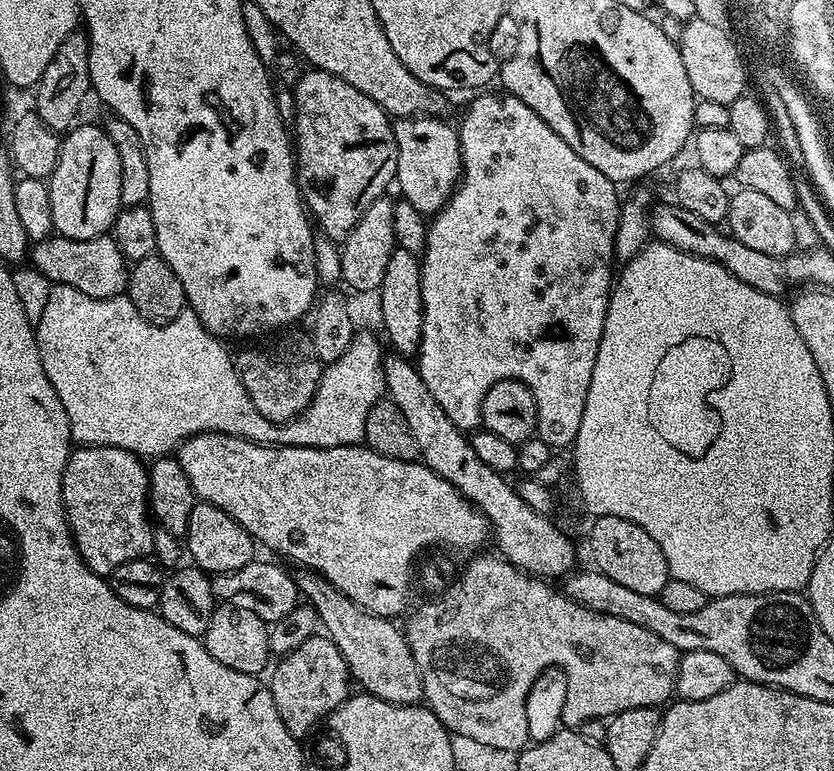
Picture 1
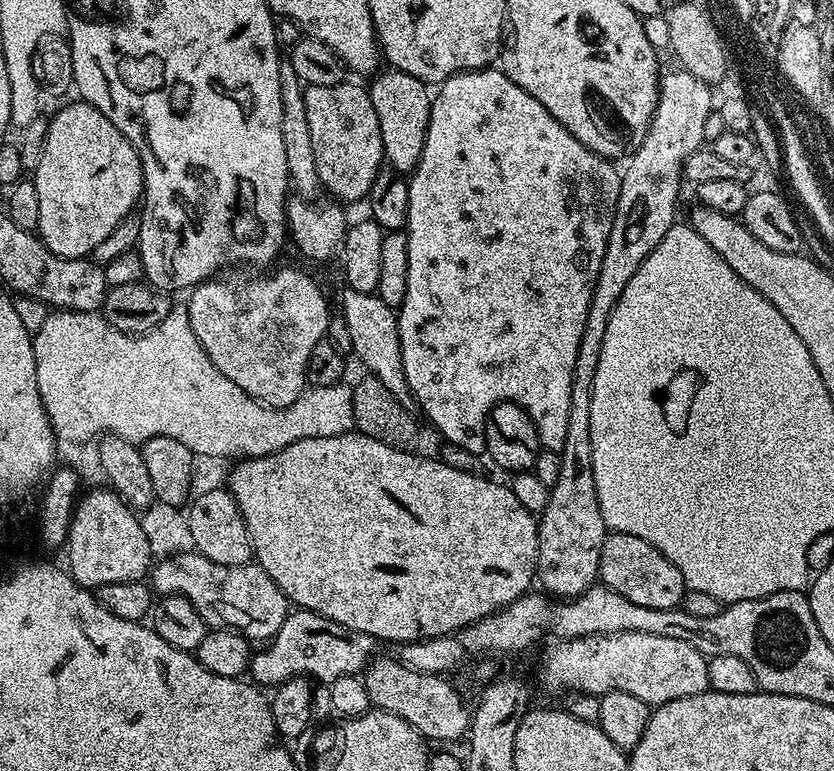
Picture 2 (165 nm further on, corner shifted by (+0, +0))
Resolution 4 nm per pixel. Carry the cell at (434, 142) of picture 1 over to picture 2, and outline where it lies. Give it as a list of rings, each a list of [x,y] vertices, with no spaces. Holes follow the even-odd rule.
[[[381,71],[375,77],[377,80],[370,84],[370,102],[374,102],[374,114],[378,114],[378,130],[382,130],[382,150],[387,167],[401,174],[410,174],[416,168],[426,142],[432,96],[418,78],[405,72],[387,71]]]

